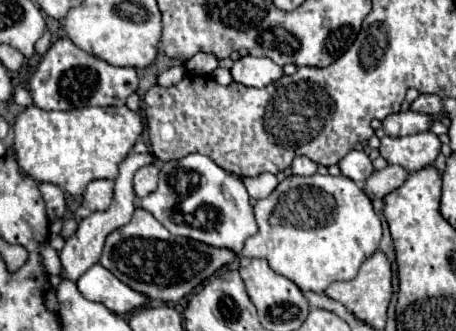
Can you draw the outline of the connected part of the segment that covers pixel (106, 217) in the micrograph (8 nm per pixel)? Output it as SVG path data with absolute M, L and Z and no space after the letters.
M130 152L130 154L128 154L128 156L124 158L124 162L120 164L120 174L118 174L118 178L114 180L114 202L112 202L112 206L110 206L106 212L94 212L94 214L90 214L88 218L84 218L84 220L80 222L76 234L66 240L66 244L64 244L62 252L60 252L60 262L62 262L64 278L68 278L68 280L72 280L72 282L76 282L90 266L98 264L106 236L108 236L110 232L122 228L126 222L130 222L130 218L132 218L132 214L134 214L134 198L136 198L134 188L132 188L132 176L136 174L138 168L148 166L148 164L156 164L156 160L158 160L152 152L148 152L148 154Z

